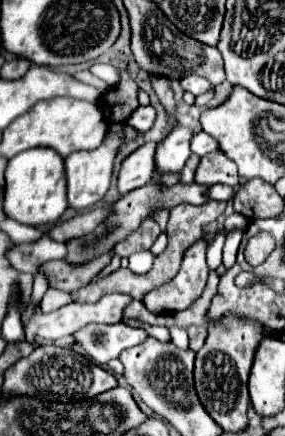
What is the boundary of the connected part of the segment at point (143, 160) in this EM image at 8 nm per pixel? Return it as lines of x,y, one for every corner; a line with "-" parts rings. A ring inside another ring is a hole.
146,143
140,149
136,149
130,157
124,159
118,175
120,195
126,195
132,189
144,187
152,181
154,167
156,167
154,153
156,153
156,143

